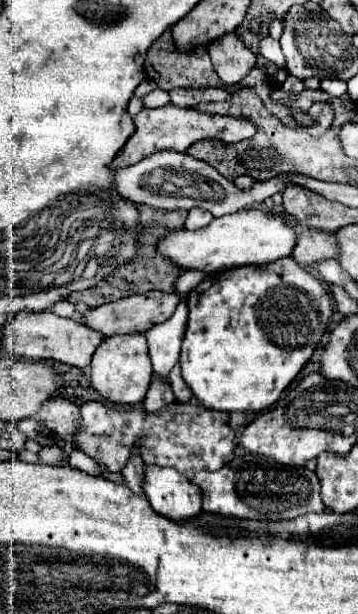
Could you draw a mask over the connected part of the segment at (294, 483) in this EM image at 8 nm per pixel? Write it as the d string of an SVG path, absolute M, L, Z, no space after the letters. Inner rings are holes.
M247 454L233 458L223 466L223 472L199 472L193 482L203 492L203 512L221 514L233 518L253 520L293 520L301 514L325 512L325 504L319 494L319 478L307 468L291 468L267 460L265 456Z

